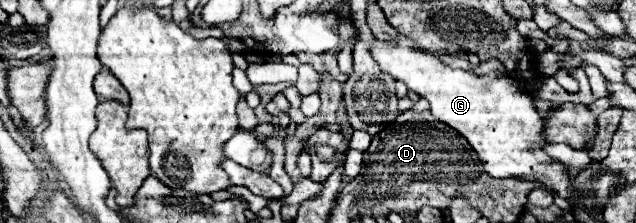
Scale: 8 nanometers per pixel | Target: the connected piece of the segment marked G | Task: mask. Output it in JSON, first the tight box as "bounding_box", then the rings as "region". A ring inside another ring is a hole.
{"bounding_box":[372,40,576,200],"region":[[[376,40],[372,56],[384,72],[394,76],[394,80],[402,80],[410,90],[426,98],[430,102],[432,116],[440,118],[470,142],[474,152],[478,152],[478,158],[484,164],[488,176],[514,176],[540,182],[562,198],[574,200],[576,192],[572,186],[572,174],[562,162],[550,158],[544,152],[544,146],[548,144],[544,136],[544,120],[534,108],[532,98],[528,98],[524,86],[516,84],[516,80],[510,76],[478,76],[466,70],[456,70],[442,64],[430,52],[420,52],[382,40]]]}

